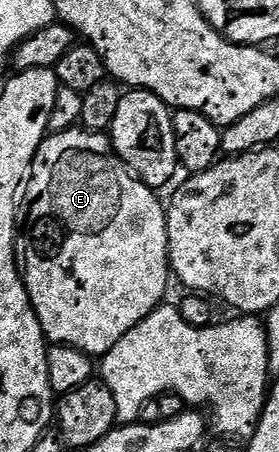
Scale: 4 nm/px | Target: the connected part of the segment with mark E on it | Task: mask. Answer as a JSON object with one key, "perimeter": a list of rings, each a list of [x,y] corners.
{"perimeter":[[[77,126],[69,128],[67,132],[52,132],[45,136],[40,143],[40,148],[32,160],[30,175],[26,181],[26,200],[28,204],[28,217],[23,217],[22,227],[16,237],[16,266],[20,270],[20,278],[24,282],[24,288],[28,291],[28,301],[36,311],[38,322],[44,331],[45,340],[52,344],[69,344],[93,358],[102,358],[138,322],[142,322],[153,312],[165,303],[167,276],[170,271],[168,263],[168,213],[165,205],[160,205],[160,200],[155,191],[148,185],[141,182],[140,177],[120,159],[119,154],[114,150],[111,139],[99,132],[87,131]]]}

